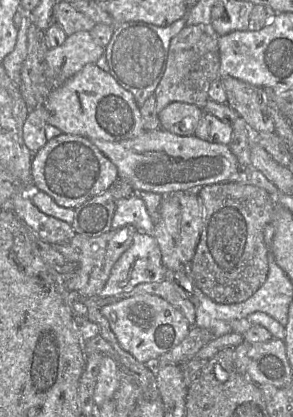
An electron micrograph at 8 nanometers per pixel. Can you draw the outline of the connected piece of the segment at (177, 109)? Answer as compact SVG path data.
M172 102L158 113L161 128L180 136L194 135L203 110L194 104Z

